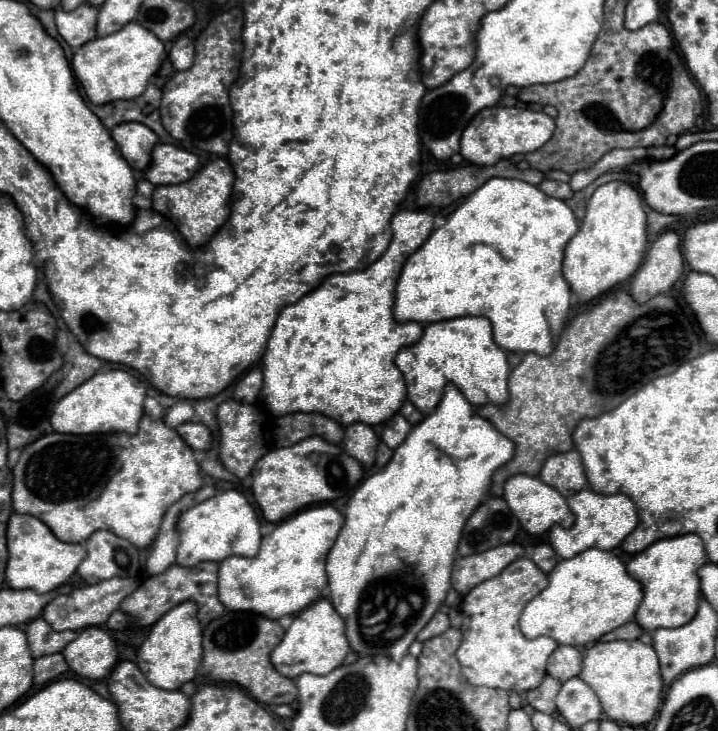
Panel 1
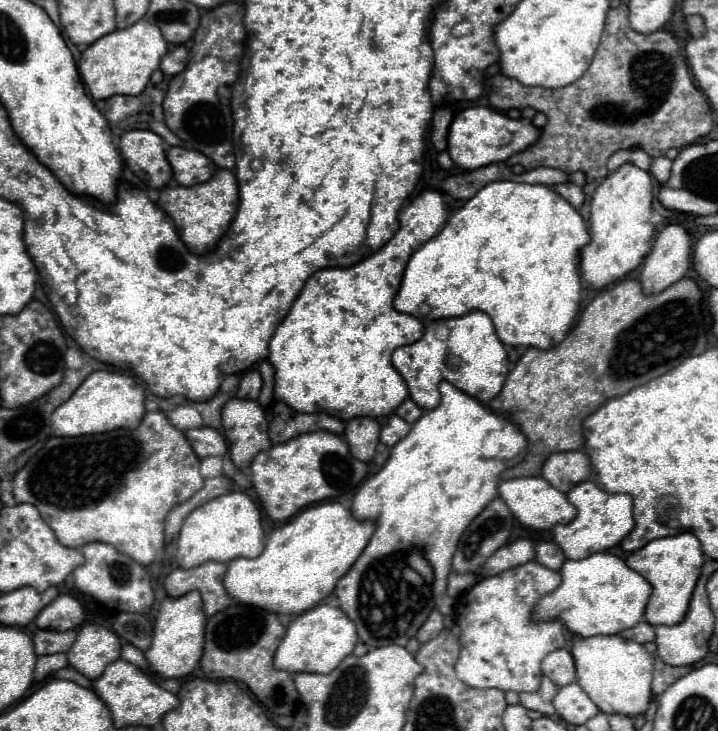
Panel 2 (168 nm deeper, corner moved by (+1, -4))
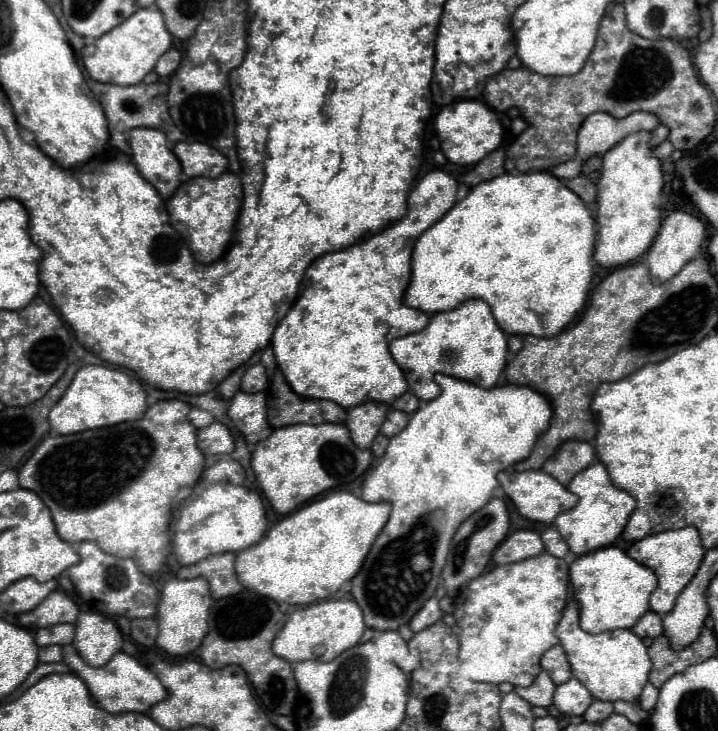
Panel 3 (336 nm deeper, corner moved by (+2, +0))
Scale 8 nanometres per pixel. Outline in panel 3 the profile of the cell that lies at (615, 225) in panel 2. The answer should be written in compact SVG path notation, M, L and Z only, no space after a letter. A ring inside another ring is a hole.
M640 130L628 134L602 158L602 172L598 180L598 244L594 258L604 268L624 266L642 256L662 222L660 198L664 190L662 162L650 146L652 132Z

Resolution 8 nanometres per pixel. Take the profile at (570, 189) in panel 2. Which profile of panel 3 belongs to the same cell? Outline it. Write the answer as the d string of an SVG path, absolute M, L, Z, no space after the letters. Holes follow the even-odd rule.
M576 176L576 178L572 178L572 180L568 182L568 186L570 186L586 204L590 204L590 202L596 200L596 186L594 186L586 176Z

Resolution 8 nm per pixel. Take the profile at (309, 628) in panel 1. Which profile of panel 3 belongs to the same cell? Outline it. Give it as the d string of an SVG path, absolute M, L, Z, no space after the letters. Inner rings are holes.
M346 598L346 600L322 600L304 608L294 610L284 628L278 632L272 650L276 656L290 660L290 662L304 662L304 660L322 660L328 662L340 656L344 650L356 646L366 630L362 608Z

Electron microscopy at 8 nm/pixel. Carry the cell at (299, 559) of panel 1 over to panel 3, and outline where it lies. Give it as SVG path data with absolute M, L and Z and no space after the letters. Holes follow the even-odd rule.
M334 490L284 516L278 524L274 524L266 532L266 536L256 546L242 550L236 556L236 574L240 578L240 584L256 594L276 600L278 604L286 602L294 606L304 606L330 598L334 592L340 590L344 582L352 580L360 572L374 540L378 538L380 530L386 526L388 516L390 516L388 502L372 504L372 502L364 502L362 498L354 496L348 490Z

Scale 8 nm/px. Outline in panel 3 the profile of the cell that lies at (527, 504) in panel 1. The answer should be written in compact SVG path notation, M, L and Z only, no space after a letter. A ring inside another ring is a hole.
M506 470L506 472L498 474L498 480L500 480L502 488L504 488L504 494L514 502L514 506L518 508L518 512L524 518L528 518L528 520L552 524L554 518L560 512L570 510L578 502L576 494L568 492L566 486L562 486L560 482L556 482L556 478L552 478L544 470L526 470L526 472L508 472Z

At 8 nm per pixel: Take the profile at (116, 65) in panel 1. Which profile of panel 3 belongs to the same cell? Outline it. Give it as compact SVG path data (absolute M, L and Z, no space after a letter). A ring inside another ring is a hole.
M138 8L130 18L118 24L114 30L106 32L82 52L82 62L86 72L96 82L110 82L118 86L132 86L144 80L144 76L154 70L158 58L172 46L173 38L164 26L162 12L152 8Z

